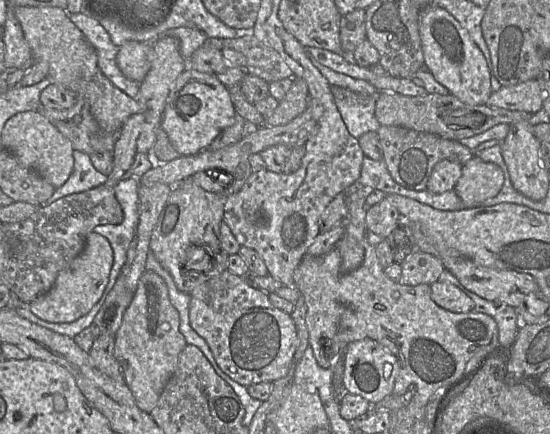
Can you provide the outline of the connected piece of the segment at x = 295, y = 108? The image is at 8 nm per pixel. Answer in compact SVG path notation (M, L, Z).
M293 78L293 84L278 107L265 117L265 126L284 125L301 115L309 103L309 91L306 82Z

